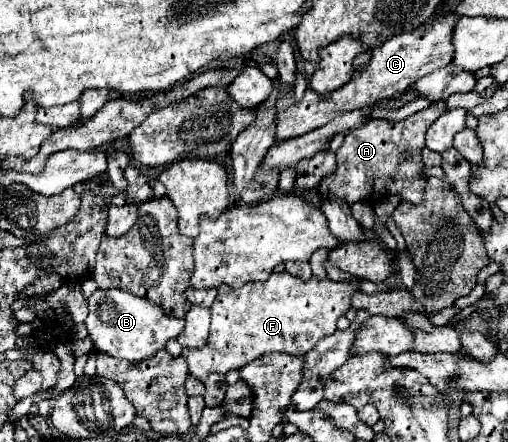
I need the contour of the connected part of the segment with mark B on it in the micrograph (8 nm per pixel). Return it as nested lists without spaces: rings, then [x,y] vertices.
[[[96,289],[88,299],[88,309],[90,309],[90,313],[86,319],[86,329],[88,329],[88,335],[94,343],[94,347],[102,353],[108,353],[112,357],[126,359],[126,361],[142,361],[146,357],[152,357],[158,349],[164,349],[168,339],[176,339],[184,327],[184,319],[166,317],[164,311],[160,309],[160,305],[144,301],[122,289]]]

